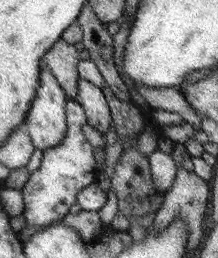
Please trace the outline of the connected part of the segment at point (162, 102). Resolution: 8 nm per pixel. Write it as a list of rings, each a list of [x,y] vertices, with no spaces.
[[[135,86],[135,89],[149,103],[151,108],[160,108],[168,112],[176,112],[183,122],[193,125],[196,131],[201,130],[201,119],[189,106],[178,88],[148,88]]]

